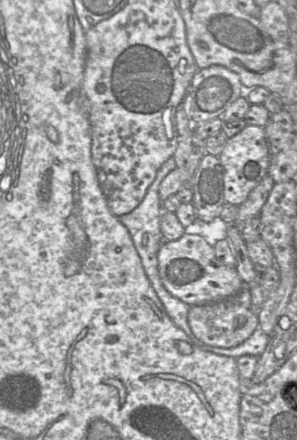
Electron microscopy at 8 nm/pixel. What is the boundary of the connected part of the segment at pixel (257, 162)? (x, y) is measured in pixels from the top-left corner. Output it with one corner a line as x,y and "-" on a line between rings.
246,125
239,133
228,138
219,159
223,166
225,202
239,206
264,176
268,175
270,151
264,127

